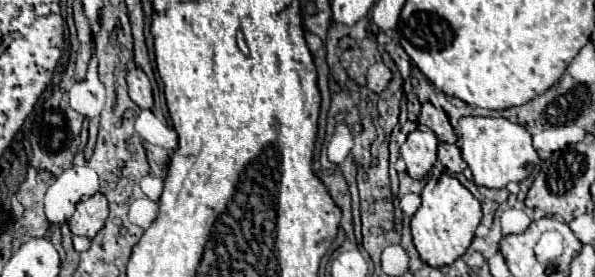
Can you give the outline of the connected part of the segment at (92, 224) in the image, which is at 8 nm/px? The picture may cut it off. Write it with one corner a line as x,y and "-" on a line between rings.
96,193
76,205
76,211
70,217
68,225
74,235
84,235
92,239
104,227
106,217
108,217
108,201
102,193

